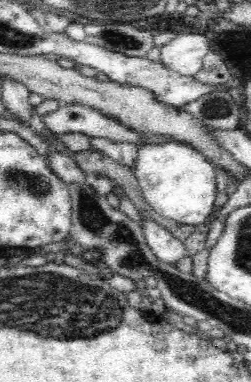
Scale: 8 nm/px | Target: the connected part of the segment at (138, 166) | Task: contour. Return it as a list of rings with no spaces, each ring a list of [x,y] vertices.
[[[175,141],[159,145],[141,144],[132,169],[143,199],[165,219],[196,226],[203,224],[213,212],[217,169],[196,149]]]

